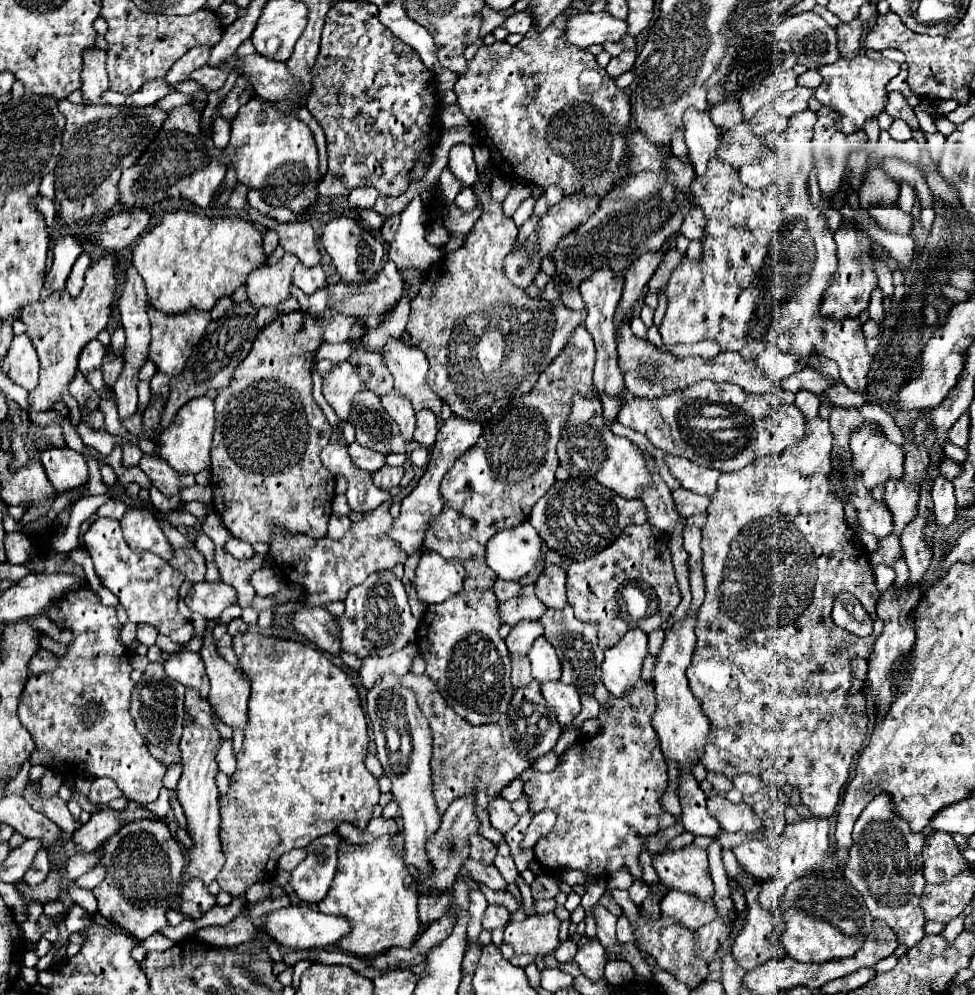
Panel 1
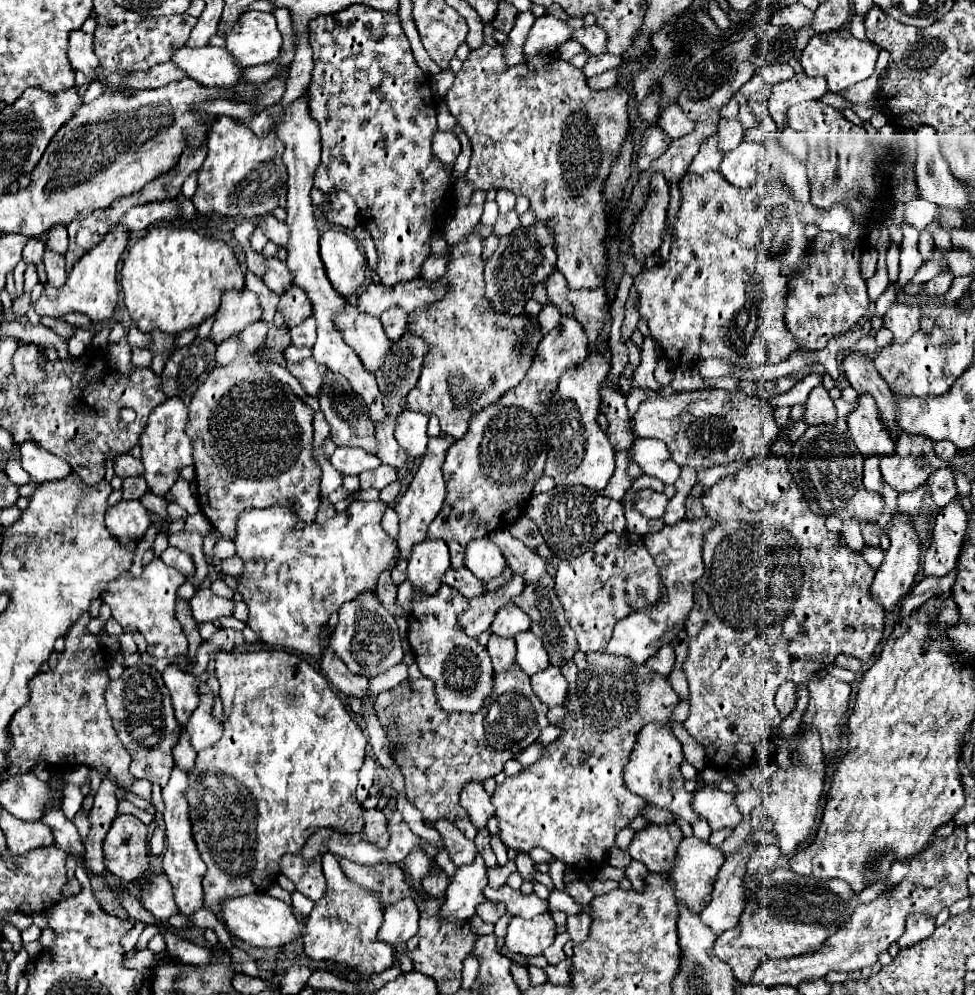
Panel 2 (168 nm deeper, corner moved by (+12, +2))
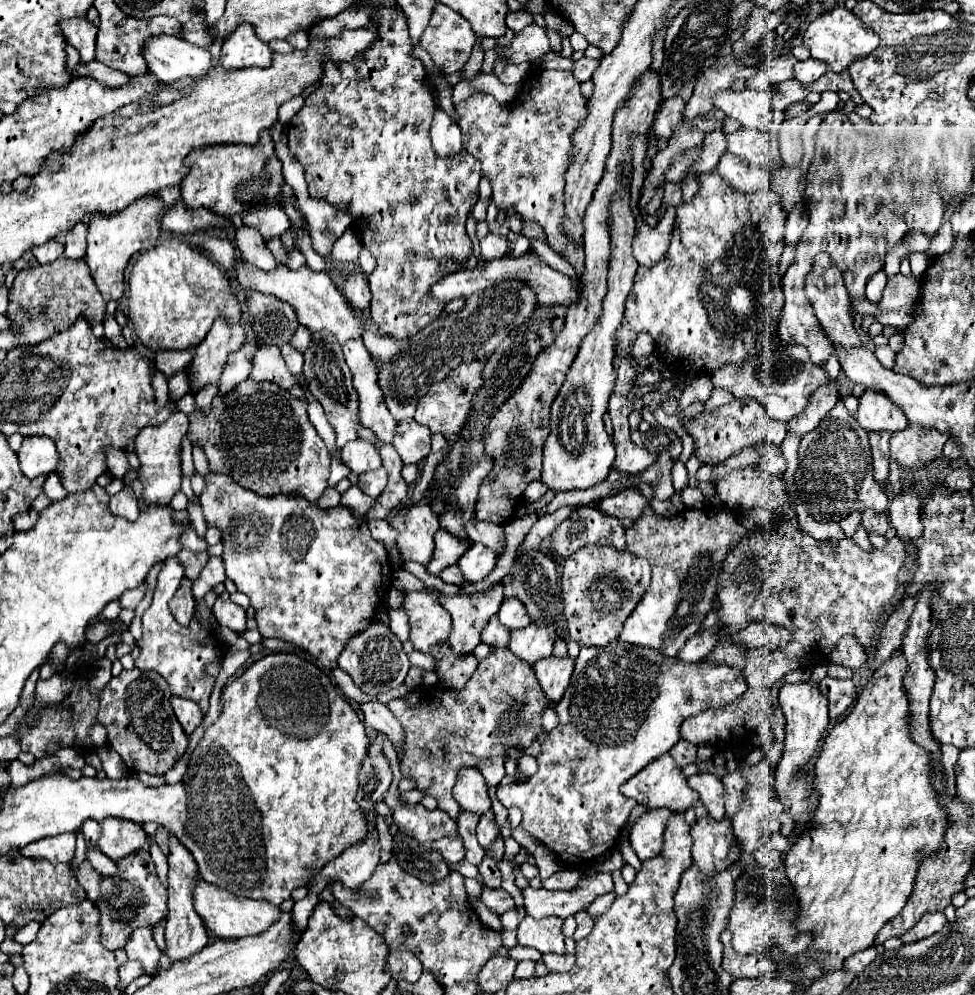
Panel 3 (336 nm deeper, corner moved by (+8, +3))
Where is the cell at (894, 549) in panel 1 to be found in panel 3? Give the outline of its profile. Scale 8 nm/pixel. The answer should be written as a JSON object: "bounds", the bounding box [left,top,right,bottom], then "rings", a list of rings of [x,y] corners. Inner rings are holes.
{"bounds":[861,509,889,535],"rings":[[[871,509],[861,511],[861,523],[863,523],[863,527],[867,529],[867,533],[879,533],[879,535],[885,535],[885,531],[889,529],[887,515],[885,515],[885,513],[871,511]]]}

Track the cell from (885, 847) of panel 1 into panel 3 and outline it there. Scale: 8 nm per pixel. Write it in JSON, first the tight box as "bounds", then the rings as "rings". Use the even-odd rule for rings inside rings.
{"bounds":[901,913,947,943],"rings":[[[925,913],[925,917],[921,917],[915,927],[911,927],[907,933],[901,935],[901,941],[915,943],[915,941],[921,941],[925,937],[931,937],[933,933],[941,931],[945,927],[945,923],[947,923],[947,919],[943,913]]]}

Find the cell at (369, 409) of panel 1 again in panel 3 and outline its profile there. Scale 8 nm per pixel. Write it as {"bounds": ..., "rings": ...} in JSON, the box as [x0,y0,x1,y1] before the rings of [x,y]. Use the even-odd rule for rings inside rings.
{"bounds":[303,331,359,449],"rings":[[[315,331],[311,335],[311,343],[307,347],[307,351],[303,353],[305,365],[303,365],[303,373],[309,381],[309,389],[313,393],[313,397],[323,405],[325,409],[325,417],[329,421],[329,425],[335,429],[335,437],[337,437],[337,447],[341,449],[347,441],[357,439],[357,431],[355,427],[359,425],[359,401],[357,401],[357,391],[353,387],[353,379],[351,379],[351,371],[345,365],[343,359],[343,351],[339,341],[327,333],[327,331]]]}

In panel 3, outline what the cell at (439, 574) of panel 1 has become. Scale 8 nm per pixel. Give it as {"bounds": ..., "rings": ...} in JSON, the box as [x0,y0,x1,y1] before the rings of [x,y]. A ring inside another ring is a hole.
{"bounds":[427,529,469,575],"rings":[[[439,529],[435,533],[435,551],[433,551],[431,563],[427,565],[427,573],[439,575],[445,567],[455,565],[465,555],[467,549],[469,549],[469,545],[465,541],[461,541],[455,535]]]}

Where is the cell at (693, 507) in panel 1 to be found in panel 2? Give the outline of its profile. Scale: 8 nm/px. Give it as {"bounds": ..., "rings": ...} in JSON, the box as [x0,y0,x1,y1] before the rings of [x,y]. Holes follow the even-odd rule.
{"bounds":[635,490,667,518],"rings":[[[639,490],[635,496],[635,508],[649,518],[661,518],[667,508],[667,498],[657,490]]]}

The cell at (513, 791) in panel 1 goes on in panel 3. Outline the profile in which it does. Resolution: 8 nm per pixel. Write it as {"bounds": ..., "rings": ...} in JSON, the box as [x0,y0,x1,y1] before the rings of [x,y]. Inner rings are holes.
{"bounds":[477,757,505,789],"rings":[[[503,757],[481,759],[481,761],[477,763],[477,769],[481,771],[481,775],[483,775],[483,779],[487,781],[487,785],[489,785],[491,789],[495,789],[495,787],[501,783],[503,775],[505,775],[505,759],[503,759]]]}

